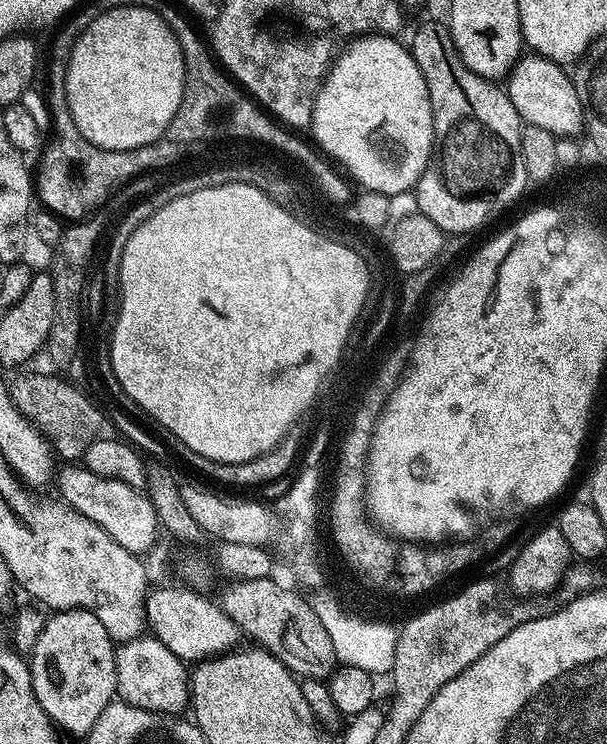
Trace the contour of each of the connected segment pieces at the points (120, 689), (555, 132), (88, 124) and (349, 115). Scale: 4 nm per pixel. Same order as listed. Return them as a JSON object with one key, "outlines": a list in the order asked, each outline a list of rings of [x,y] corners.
{"outlines":[[[[151,634],[139,636],[136,640],[127,640],[116,649],[116,696],[130,706],[138,706],[147,712],[180,714],[190,704],[190,672],[185,661],[180,660],[162,642]]],[[[524,54],[507,77],[506,91],[524,124],[542,126],[542,130],[550,130],[550,134],[557,138],[576,138],[585,131],[584,111],[573,77],[564,72],[567,71],[561,65],[545,56]]],[[[130,2],[121,8],[106,8],[99,14],[93,15],[87,32],[83,32],[76,39],[76,44],[72,48],[64,85],[66,86],[66,98],[70,106],[70,114],[74,114],[74,122],[78,126],[78,130],[82,130],[82,134],[89,142],[106,150],[130,150],[138,146],[146,146],[165,135],[170,120],[174,117],[178,106],[182,102],[182,94],[184,93],[184,55],[180,49],[178,38],[169,30],[164,20],[153,8],[150,6],[143,8],[134,2]]],[[[369,34],[353,39],[333,59],[324,83],[316,94],[310,132],[316,135],[317,142],[337,160],[335,163],[341,169],[344,167],[343,171],[361,184],[361,189],[381,192],[391,197],[413,191],[432,158],[434,141],[426,78],[422,78],[422,70],[418,70],[411,51],[405,45],[403,48],[396,38],[388,34]]]]}

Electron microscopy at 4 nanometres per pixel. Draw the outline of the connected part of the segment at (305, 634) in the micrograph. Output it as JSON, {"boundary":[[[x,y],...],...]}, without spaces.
{"boundary":[[[254,578],[229,583],[229,588],[218,596],[220,608],[228,615],[245,637],[248,636],[265,652],[278,658],[293,676],[327,681],[338,663],[325,626],[319,621],[313,605],[304,601],[299,591],[284,587],[271,578]]]}

